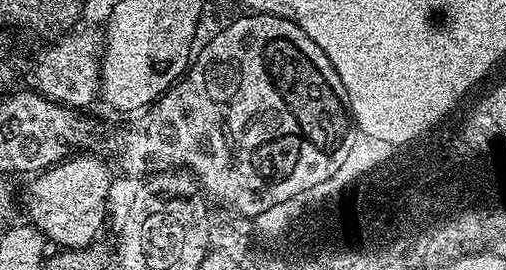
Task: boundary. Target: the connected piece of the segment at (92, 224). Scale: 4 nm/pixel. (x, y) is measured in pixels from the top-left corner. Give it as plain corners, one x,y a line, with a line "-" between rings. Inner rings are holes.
76,154
38,173
23,192
26,219
60,249
87,248
96,243
107,216
107,195
111,192
111,172
95,156

